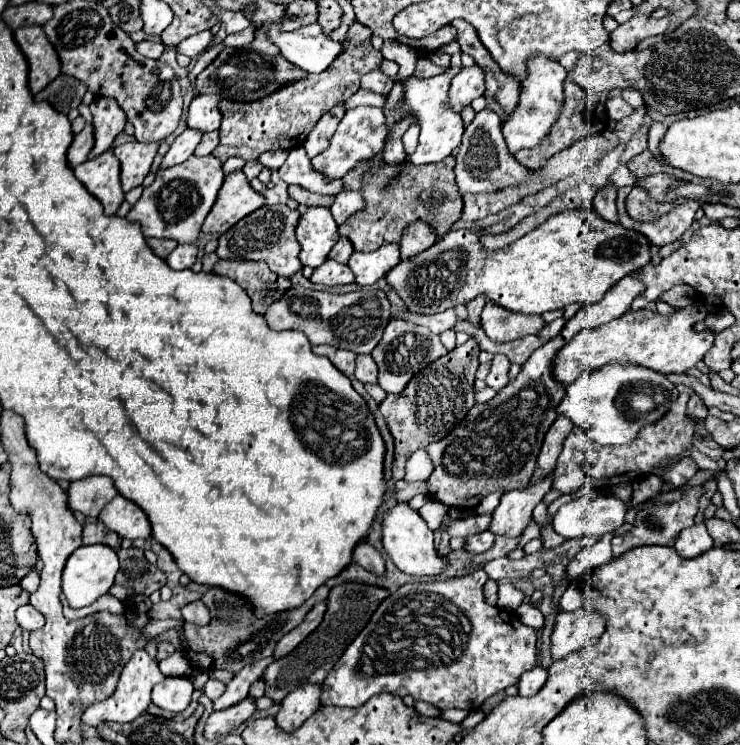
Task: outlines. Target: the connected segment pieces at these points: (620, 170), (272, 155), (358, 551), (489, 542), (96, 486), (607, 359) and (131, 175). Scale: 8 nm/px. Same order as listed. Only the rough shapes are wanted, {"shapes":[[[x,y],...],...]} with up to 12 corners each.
{"shapes":[[[621,164],[607,184],[617,188],[634,186],[636,177]],[[265,152],[257,162],[277,170],[285,162],[283,152]],[[367,542],[353,548],[353,562],[383,574],[381,554]],[[491,530],[469,536],[465,550],[483,554],[495,544]],[[107,476],[71,482],[69,508],[97,518],[117,496]],[[697,302],[625,312],[559,350],[565,386],[605,364],[687,372],[713,330]],[[159,142],[113,148],[125,192],[143,184]]]}

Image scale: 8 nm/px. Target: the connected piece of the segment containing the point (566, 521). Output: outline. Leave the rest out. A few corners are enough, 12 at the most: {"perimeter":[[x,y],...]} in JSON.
{"perimeter":[[615,496],[577,498],[559,508],[563,538],[615,532],[627,504]]}

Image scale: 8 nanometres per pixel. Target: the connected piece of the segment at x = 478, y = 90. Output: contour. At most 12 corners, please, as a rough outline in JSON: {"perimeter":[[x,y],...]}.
{"perimeter":[[463,68],[451,82],[455,110],[485,94],[485,70]]}

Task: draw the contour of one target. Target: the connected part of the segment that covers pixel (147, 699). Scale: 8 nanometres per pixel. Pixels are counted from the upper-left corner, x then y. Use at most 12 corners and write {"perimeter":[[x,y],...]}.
{"perimeter":[[137,650],[117,690],[91,704],[83,724],[131,722],[165,680],[157,660]]}

